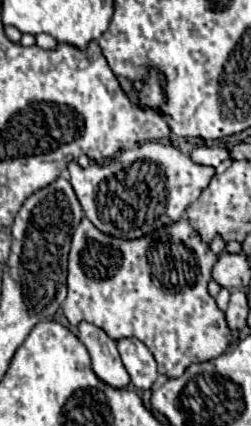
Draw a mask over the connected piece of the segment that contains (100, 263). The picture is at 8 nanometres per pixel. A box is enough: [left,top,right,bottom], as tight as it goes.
[62,217,232,377]

